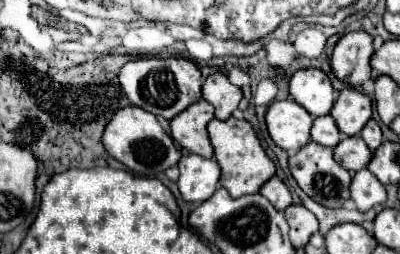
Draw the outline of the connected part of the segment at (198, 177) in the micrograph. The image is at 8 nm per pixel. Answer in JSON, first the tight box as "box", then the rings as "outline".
{"box":[178,153,220,203],"outline":[[[184,153],[178,163],[178,169],[180,169],[178,189],[184,201],[202,203],[212,197],[220,179],[220,167],[216,159]]]}

